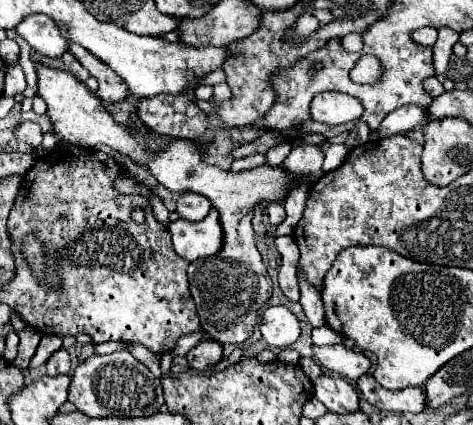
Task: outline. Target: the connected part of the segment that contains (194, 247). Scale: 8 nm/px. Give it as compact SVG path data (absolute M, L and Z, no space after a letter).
M214 209L198 223L180 217L170 223L168 231L172 233L174 251L186 261L210 257L222 247L222 227L218 223L218 211Z

